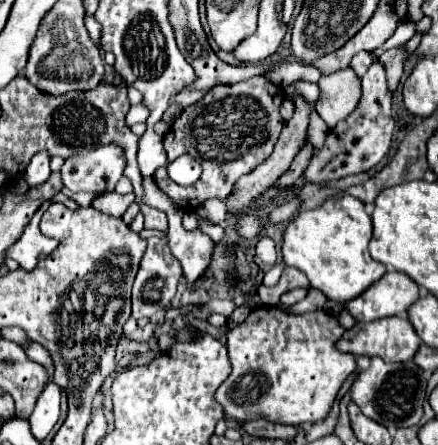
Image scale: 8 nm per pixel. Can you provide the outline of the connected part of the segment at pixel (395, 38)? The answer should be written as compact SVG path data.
M407 21L400 25L395 33L380 48L377 48L372 52L374 61L378 61L381 54L386 50L409 41L415 34L415 27L416 24L412 21Z

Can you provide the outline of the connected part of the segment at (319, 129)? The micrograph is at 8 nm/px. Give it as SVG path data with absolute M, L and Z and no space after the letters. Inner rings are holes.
M313 110L310 115L308 132L306 132L306 140L309 141L314 148L322 148L324 140L328 134L328 126L322 122L322 118L318 118L318 113Z

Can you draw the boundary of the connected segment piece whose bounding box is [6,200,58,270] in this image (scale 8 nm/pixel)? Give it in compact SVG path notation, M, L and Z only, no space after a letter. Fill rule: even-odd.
M51 200L45 201L40 208L36 210L36 214L34 214L32 220L28 222L28 226L24 228L22 236L18 238L18 242L14 242L14 244L6 250L6 258L16 260L24 270L32 270L42 258L46 258L46 256L58 246L56 240L50 240L50 238L42 236L42 232L40 232L40 228L38 228L40 216L43 216L51 203Z

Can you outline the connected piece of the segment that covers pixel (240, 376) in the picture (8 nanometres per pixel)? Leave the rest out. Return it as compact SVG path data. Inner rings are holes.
M256 306L250 310L248 318L228 332L228 354L232 362L230 376L220 384L214 398L222 406L224 414L244 422L254 418L266 418L278 424L314 424L326 418L342 382L356 370L352 354L334 348L334 342L342 336L344 328L324 310L288 314L278 306Z

